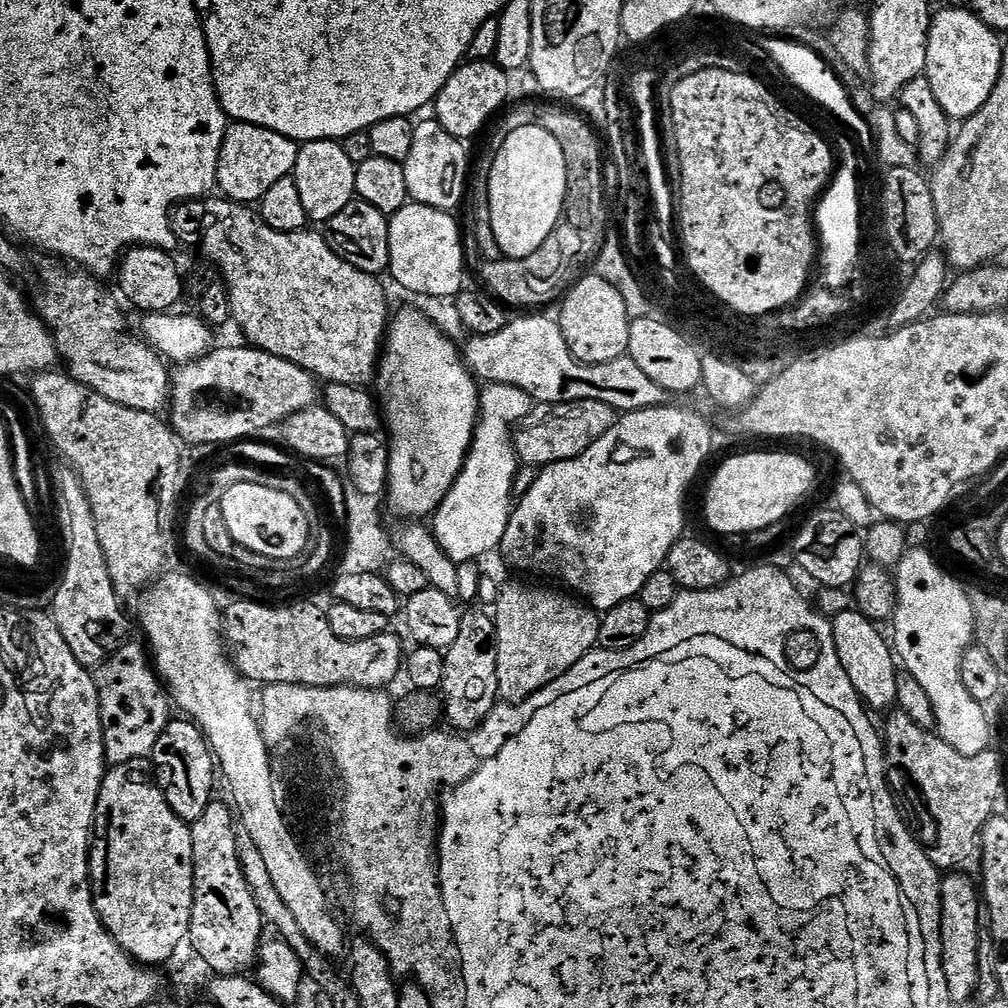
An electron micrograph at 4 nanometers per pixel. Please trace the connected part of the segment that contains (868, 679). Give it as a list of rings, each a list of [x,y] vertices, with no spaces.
[[[849,610],[831,617],[834,630],[834,646],[838,650],[838,662],[850,678],[860,699],[869,709],[891,709],[898,698],[898,657],[893,645],[879,632],[877,621],[866,618],[859,610]]]

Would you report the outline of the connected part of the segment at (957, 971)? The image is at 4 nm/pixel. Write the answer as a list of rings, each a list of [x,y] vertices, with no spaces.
[[[953,870],[949,871],[947,875],[941,879],[941,946],[942,946],[942,971],[946,974],[946,990],[950,990],[950,998],[952,1003],[956,1006],[961,1006],[969,999],[970,1001],[975,997],[976,986],[978,980],[978,970],[979,970],[979,934],[982,931],[982,896],[978,891],[977,883],[968,876],[963,876],[963,871]]]

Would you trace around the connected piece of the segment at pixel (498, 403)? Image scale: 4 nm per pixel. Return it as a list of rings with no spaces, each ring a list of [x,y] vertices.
[[[483,385],[480,393],[480,417],[466,462],[454,486],[450,486],[450,494],[442,498],[430,517],[430,527],[438,546],[442,546],[444,553],[458,566],[465,566],[471,560],[488,556],[499,549],[514,511],[512,491],[516,484],[518,488],[518,473],[522,468],[516,459],[512,437],[516,425],[528,417],[533,407],[532,397],[518,390],[518,386]]]

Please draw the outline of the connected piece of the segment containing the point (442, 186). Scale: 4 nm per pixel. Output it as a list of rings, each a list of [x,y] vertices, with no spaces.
[[[428,118],[414,127],[414,146],[410,146],[410,158],[404,160],[406,190],[415,203],[425,204],[443,212],[455,213],[456,207],[466,200],[466,185],[470,180],[468,152],[465,141],[446,134],[434,118]]]

